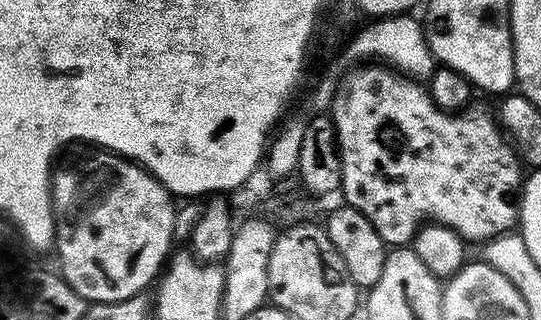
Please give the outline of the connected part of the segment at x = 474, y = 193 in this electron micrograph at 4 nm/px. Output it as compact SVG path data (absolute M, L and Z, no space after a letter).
M364 64L359 68L350 69L340 82L336 96L330 109L332 123L336 125L336 142L340 146L340 167L342 168L342 180L340 190L344 194L343 201L347 205L358 208L370 224L382 236L385 244L392 248L404 248L416 237L420 227L425 224L448 226L454 232L458 232L465 243L483 244L492 238L498 238L502 234L509 233L518 222L518 195L522 189L522 163L519 154L516 153L511 142L500 128L500 123L492 118L484 110L465 109L463 112L449 112L438 108L432 95L417 79L407 77L397 72L391 66L385 64Z

